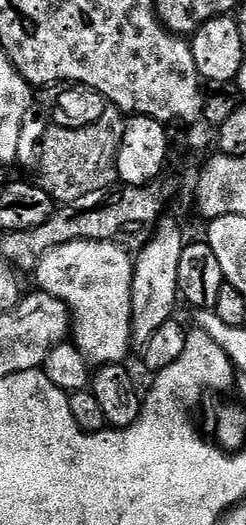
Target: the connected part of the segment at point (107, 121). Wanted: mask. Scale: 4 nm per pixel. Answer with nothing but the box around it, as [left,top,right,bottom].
[38,110,125,206]

